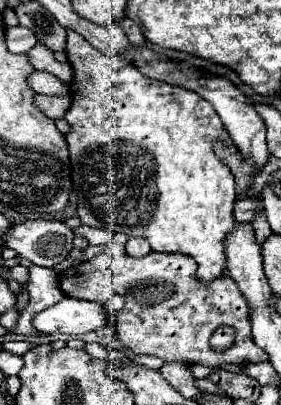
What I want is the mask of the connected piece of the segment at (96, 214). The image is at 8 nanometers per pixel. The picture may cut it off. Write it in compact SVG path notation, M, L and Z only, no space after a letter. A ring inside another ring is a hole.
M68 29L68 43L66 43L66 55L68 61L74 69L74 79L70 83L70 95L72 95L72 105L66 113L66 121L72 125L72 131L66 135L68 147L70 147L70 163L72 163L72 183L74 189L78 191L78 217L82 219L84 225L88 227L102 227L108 231L118 231L118 233L126 233L128 237L144 237L150 247L158 253L182 253L188 255L196 261L198 269L194 273L194 279L200 283L210 283L222 275L226 275L226 237L232 233L234 229L234 201L236 201L236 193L234 193L234 177L230 173L230 167L226 167L226 163L222 163L216 153L212 151L212 143L216 139L226 139L226 129L222 127L222 121L218 117L218 113L214 111L214 107L202 99L198 93L188 91L184 87L174 87L168 83L160 83L156 79L144 77L134 65L130 65L126 59L120 57L110 57L104 55L100 51L96 51L90 43L86 43L86 39L82 35L78 35L76 31Z

